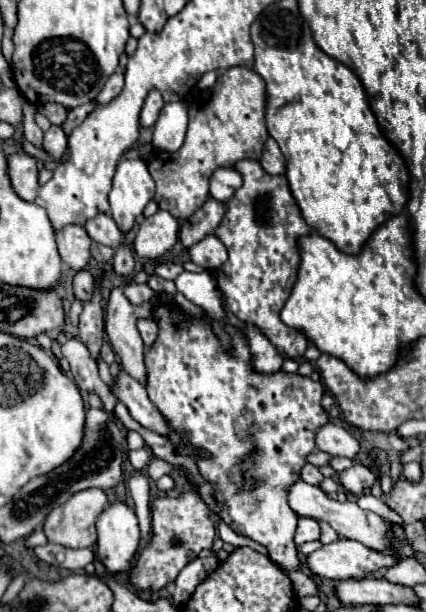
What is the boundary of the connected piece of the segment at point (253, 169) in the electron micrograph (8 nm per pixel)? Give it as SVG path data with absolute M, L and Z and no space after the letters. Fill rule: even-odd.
M241 160L235 164L235 170L243 176L243 186L233 194L233 198L227 202L227 212L221 220L221 224L215 230L215 236L227 246L228 259L221 266L223 274L217 274L217 284L223 290L225 306L243 322L257 326L271 342L289 358L301 358L307 350L307 338L301 330L289 328L281 322L279 314L297 282L297 270L301 264L301 250L299 250L299 238L313 234L313 230L307 226L307 222L301 218L301 212L297 208L297 202L289 190L285 176L271 176L267 174L257 160Z

